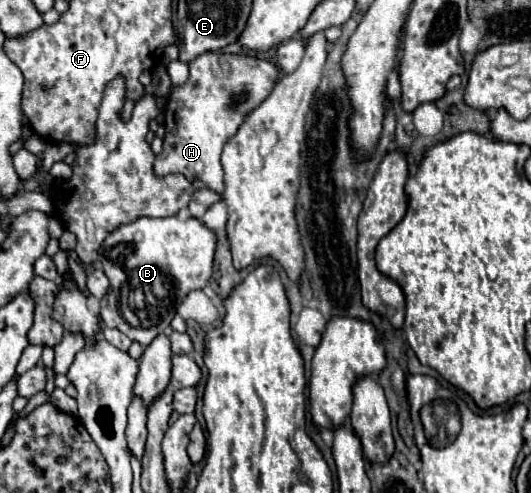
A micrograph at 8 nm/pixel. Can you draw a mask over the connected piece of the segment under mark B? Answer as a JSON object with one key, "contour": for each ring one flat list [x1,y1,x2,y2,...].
{"contour":[[140,217,132,223,116,227,116,231,112,231,104,239,98,251,98,263,104,269,106,277,110,279,108,293,100,299,102,323,106,327,122,331,124,335,128,335,128,339,138,341,144,347,150,345,162,331,168,329,180,301,192,289,202,289,208,283,212,275,214,249,216,249,216,235,194,217,186,221,180,221,176,217,164,217,164,219]]}

